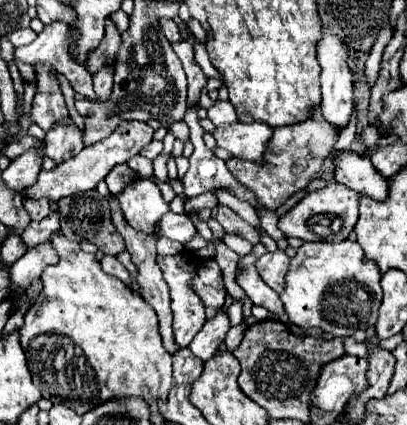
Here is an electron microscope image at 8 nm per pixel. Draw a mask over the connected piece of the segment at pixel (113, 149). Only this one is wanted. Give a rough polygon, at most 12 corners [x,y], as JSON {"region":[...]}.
{"region":[[122,122],[78,156],[42,170],[24,198],[58,202],[88,192],[126,164],[154,130]]}

